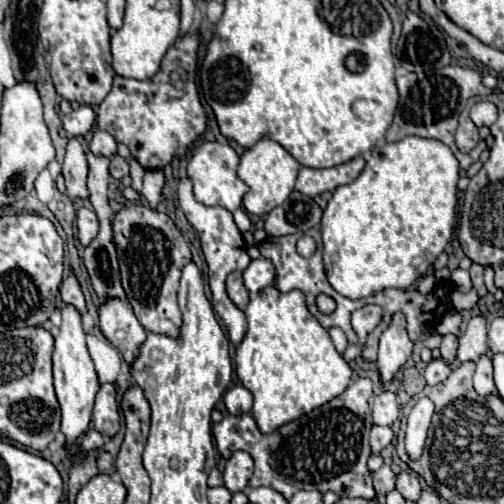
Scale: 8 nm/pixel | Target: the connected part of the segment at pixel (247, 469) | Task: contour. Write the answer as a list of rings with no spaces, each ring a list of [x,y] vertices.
[[[244,451],[232,453],[232,457],[226,461],[226,467],[224,467],[226,489],[232,493],[244,491],[248,487],[252,471],[254,471],[254,461],[248,453],[244,453]]]

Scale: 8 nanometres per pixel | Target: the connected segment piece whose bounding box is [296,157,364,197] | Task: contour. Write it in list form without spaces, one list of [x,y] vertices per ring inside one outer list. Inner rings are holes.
[[[354,157],[352,161],[330,167],[330,169],[302,167],[296,179],[296,189],[308,197],[316,197],[324,191],[334,191],[340,185],[352,183],[360,175],[362,169],[364,169],[362,157]]]

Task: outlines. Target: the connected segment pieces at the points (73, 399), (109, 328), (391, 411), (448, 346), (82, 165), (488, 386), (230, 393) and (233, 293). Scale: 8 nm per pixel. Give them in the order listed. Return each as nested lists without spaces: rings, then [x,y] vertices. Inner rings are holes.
[[[74,305],[62,307],[62,325],[54,345],[54,387],[62,409],[62,433],[66,435],[68,443],[74,443],[76,437],[88,429],[94,397],[100,389],[94,363],[86,349],[86,333],[80,323],[80,313],[76,311]]]
[[[108,297],[108,301],[100,303],[98,315],[104,337],[120,349],[126,363],[132,363],[138,353],[138,345],[146,339],[146,331],[136,319],[128,301],[116,301],[116,297]]]
[[[382,391],[372,397],[372,417],[376,425],[392,425],[400,419],[400,403],[392,391]]]
[[[448,333],[442,337],[442,345],[440,345],[440,351],[442,351],[442,357],[444,361],[452,361],[456,357],[456,349],[458,349],[458,337]]]
[[[76,137],[68,139],[62,175],[66,179],[66,189],[68,189],[70,197],[88,197],[88,189],[86,189],[88,163],[86,163],[84,147],[80,145],[80,141]]]
[[[482,355],[476,363],[476,373],[474,373],[474,389],[480,397],[486,397],[490,393],[496,393],[494,379],[492,379],[492,361],[488,355]]]
[[[234,385],[224,393],[224,405],[230,415],[242,415],[252,409],[252,395],[246,387]]]
[[[232,271],[228,275],[226,291],[228,291],[228,297],[234,301],[234,305],[238,309],[246,309],[246,305],[248,305],[248,291],[246,291],[246,287],[242,283],[242,271]]]

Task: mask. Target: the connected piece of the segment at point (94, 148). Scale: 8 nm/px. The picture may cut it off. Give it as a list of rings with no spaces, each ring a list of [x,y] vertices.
[[[96,131],[92,141],[90,141],[90,151],[94,155],[102,155],[102,157],[108,157],[108,159],[114,159],[118,153],[116,153],[116,139],[106,133],[106,131]]]

